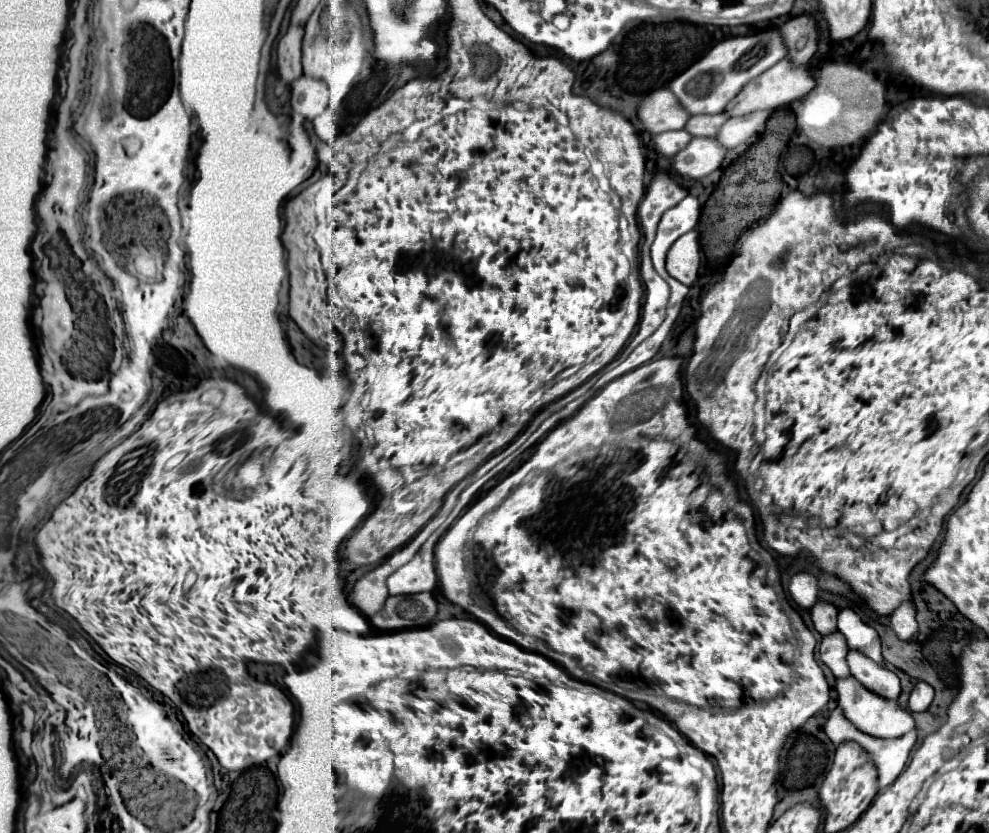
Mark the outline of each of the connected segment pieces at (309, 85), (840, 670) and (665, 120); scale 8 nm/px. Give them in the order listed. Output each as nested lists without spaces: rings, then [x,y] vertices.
[[[306,77],[296,79],[290,85],[292,93],[292,111],[298,119],[312,121],[318,117],[328,105],[328,87],[322,81],[312,81]]]
[[[834,633],[834,637],[822,639],[820,661],[832,671],[836,679],[850,677],[850,669],[846,665],[846,641],[842,641],[840,633]]]
[[[656,89],[642,95],[636,107],[636,117],[650,135],[682,129],[690,119],[688,113],[682,113],[678,101],[674,101],[674,95],[668,89]]]

